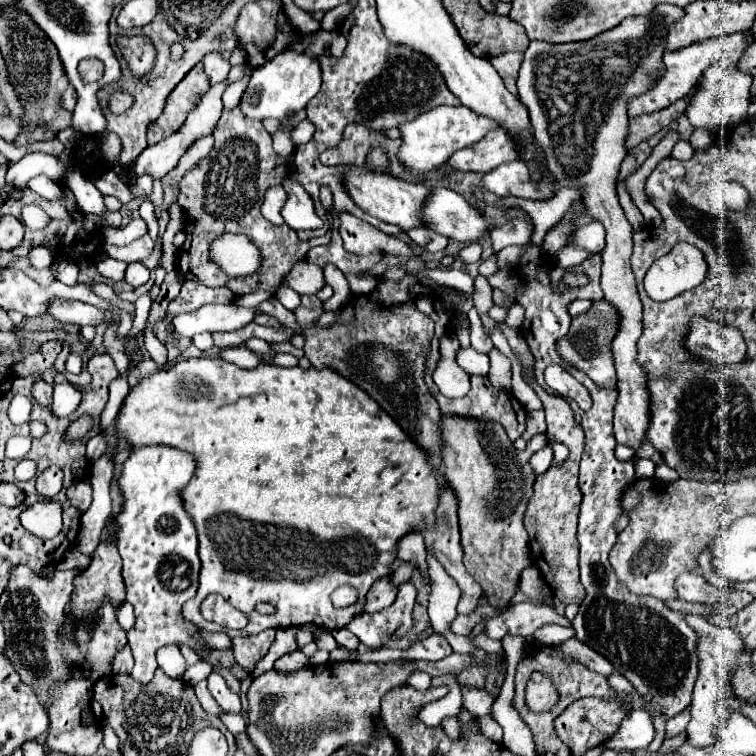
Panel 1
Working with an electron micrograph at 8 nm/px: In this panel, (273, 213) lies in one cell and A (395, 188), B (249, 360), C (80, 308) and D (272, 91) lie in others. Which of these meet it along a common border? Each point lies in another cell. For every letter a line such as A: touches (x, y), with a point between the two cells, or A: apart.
A: apart
B: apart
C: apart
D: apart

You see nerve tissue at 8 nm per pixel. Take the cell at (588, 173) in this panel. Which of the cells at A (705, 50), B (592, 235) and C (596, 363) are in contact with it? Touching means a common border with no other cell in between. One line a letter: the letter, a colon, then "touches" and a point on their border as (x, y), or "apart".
A: touches (650, 87)
B: touches (604, 232)
C: touches (613, 339)

